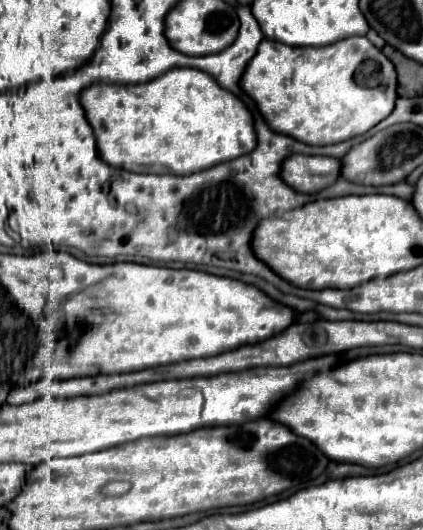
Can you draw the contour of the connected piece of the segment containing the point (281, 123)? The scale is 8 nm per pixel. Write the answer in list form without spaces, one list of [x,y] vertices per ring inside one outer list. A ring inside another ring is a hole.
[[[348,37],[326,47],[290,47],[264,39],[258,47],[258,53],[250,59],[240,81],[240,87],[256,101],[264,121],[272,131],[290,135],[308,145],[334,145],[370,131],[394,111],[394,103],[398,99],[396,85],[398,81],[394,65],[366,37]],[[364,61],[376,61],[380,65],[380,87],[360,85],[356,81],[356,71]]]

